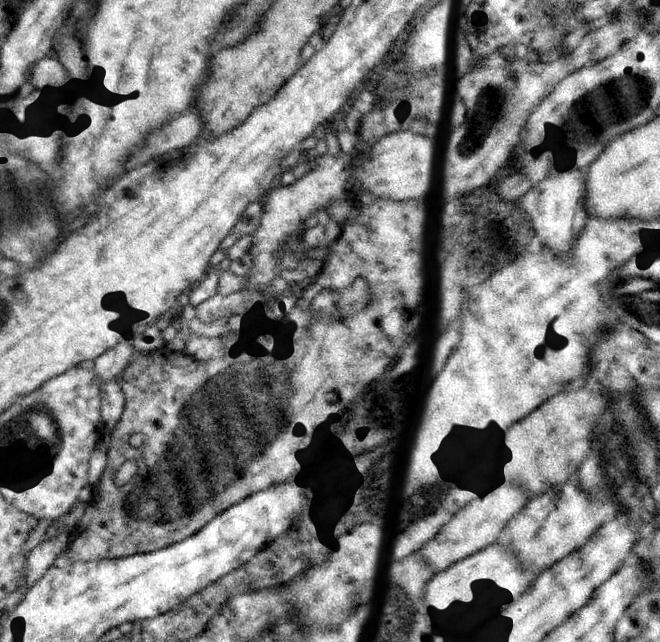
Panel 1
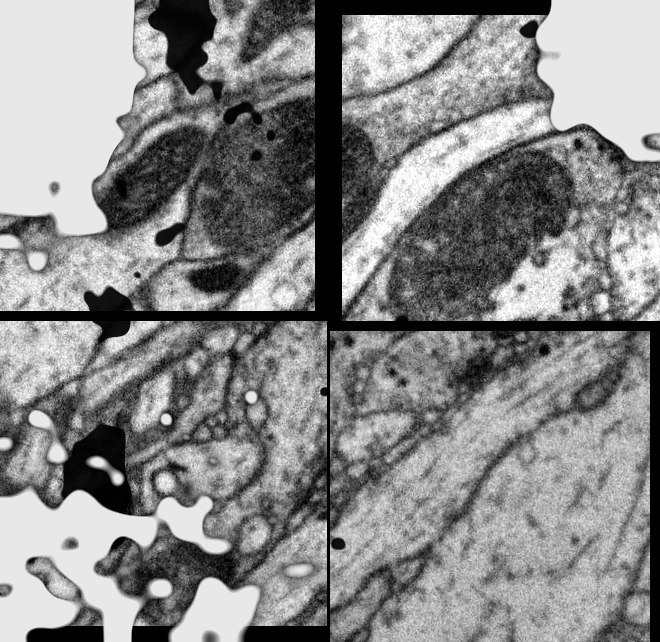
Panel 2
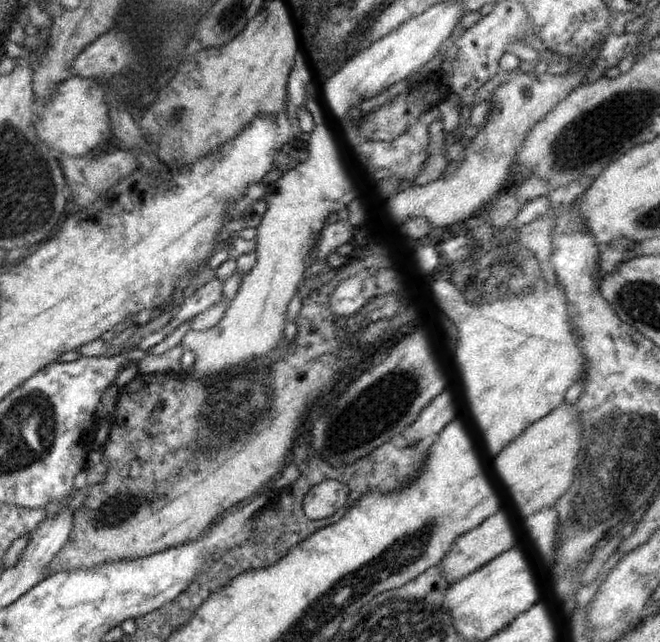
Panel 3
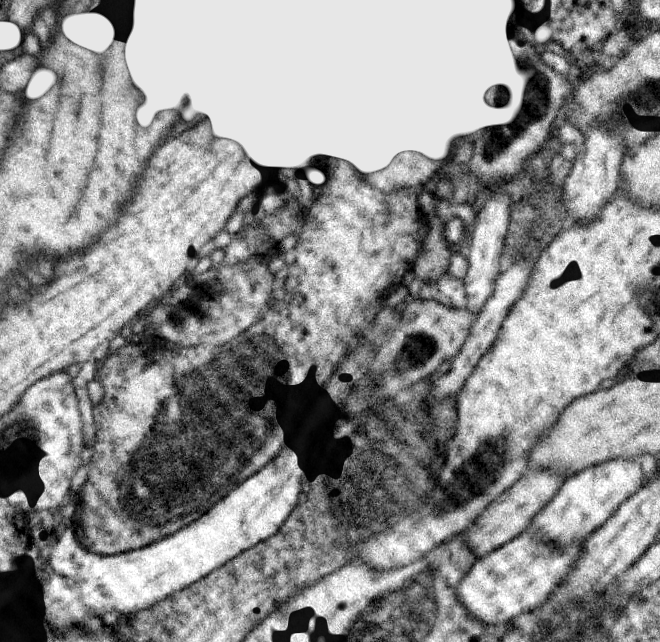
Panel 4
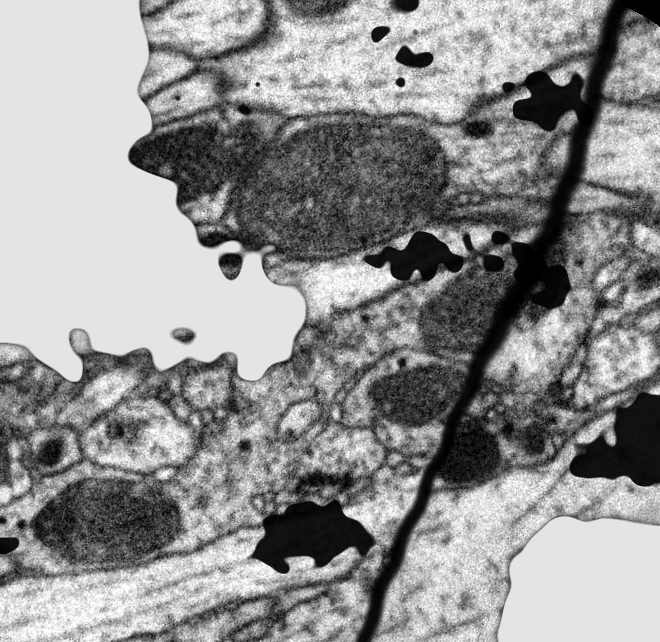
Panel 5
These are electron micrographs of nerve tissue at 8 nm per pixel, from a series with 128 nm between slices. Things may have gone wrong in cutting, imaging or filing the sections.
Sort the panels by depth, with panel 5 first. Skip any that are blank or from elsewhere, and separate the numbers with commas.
5, 2, 4, 1, 3

